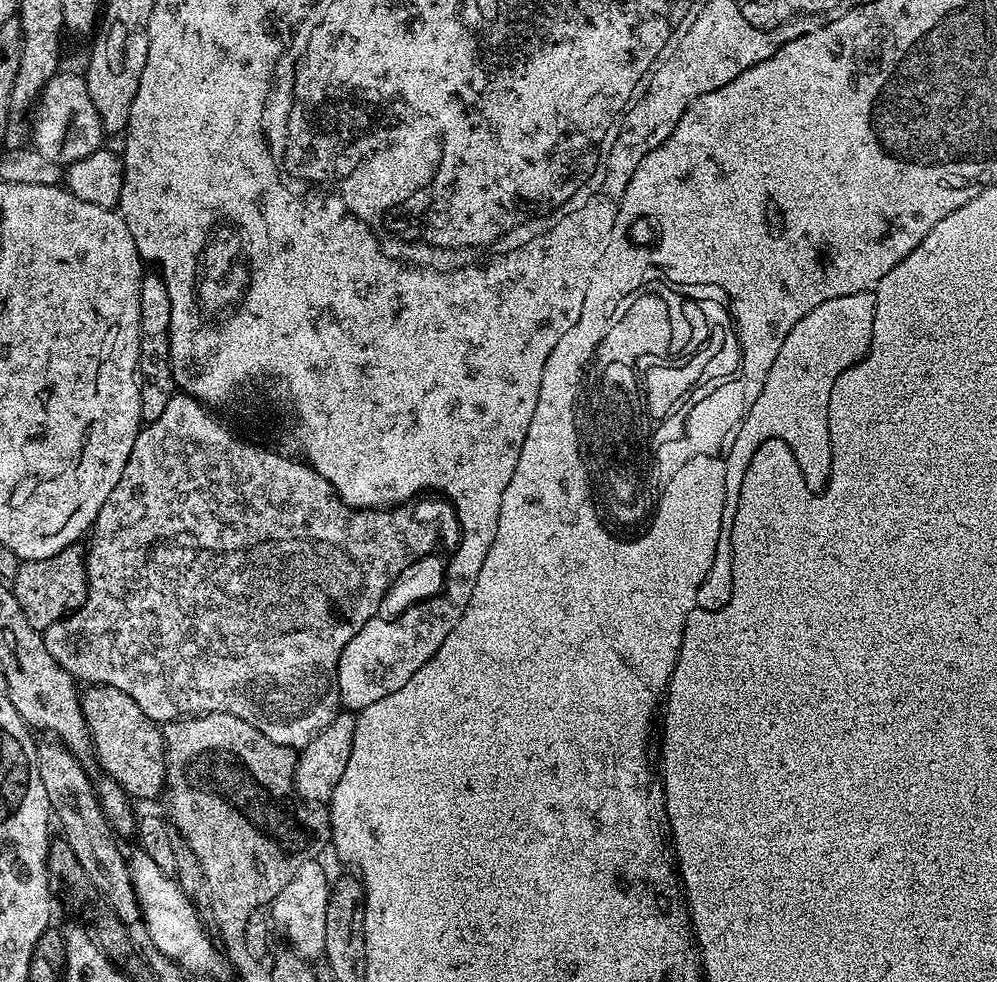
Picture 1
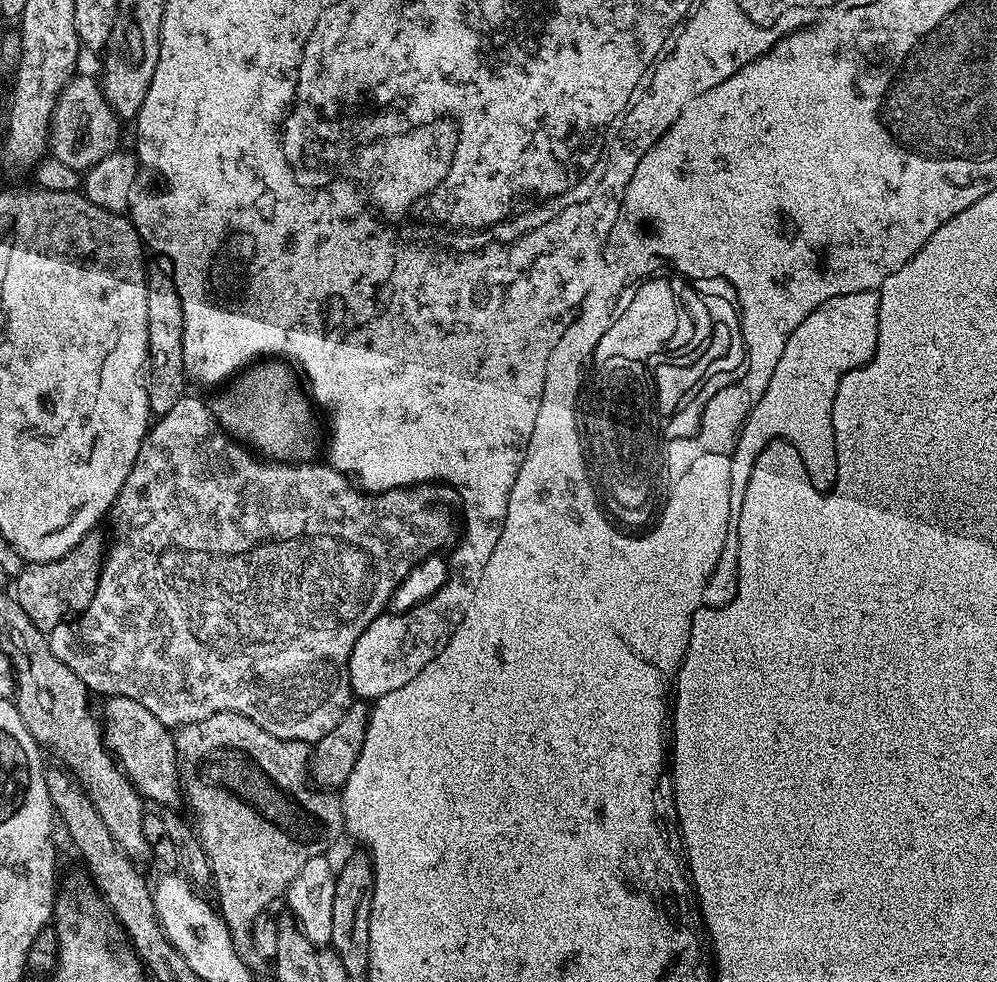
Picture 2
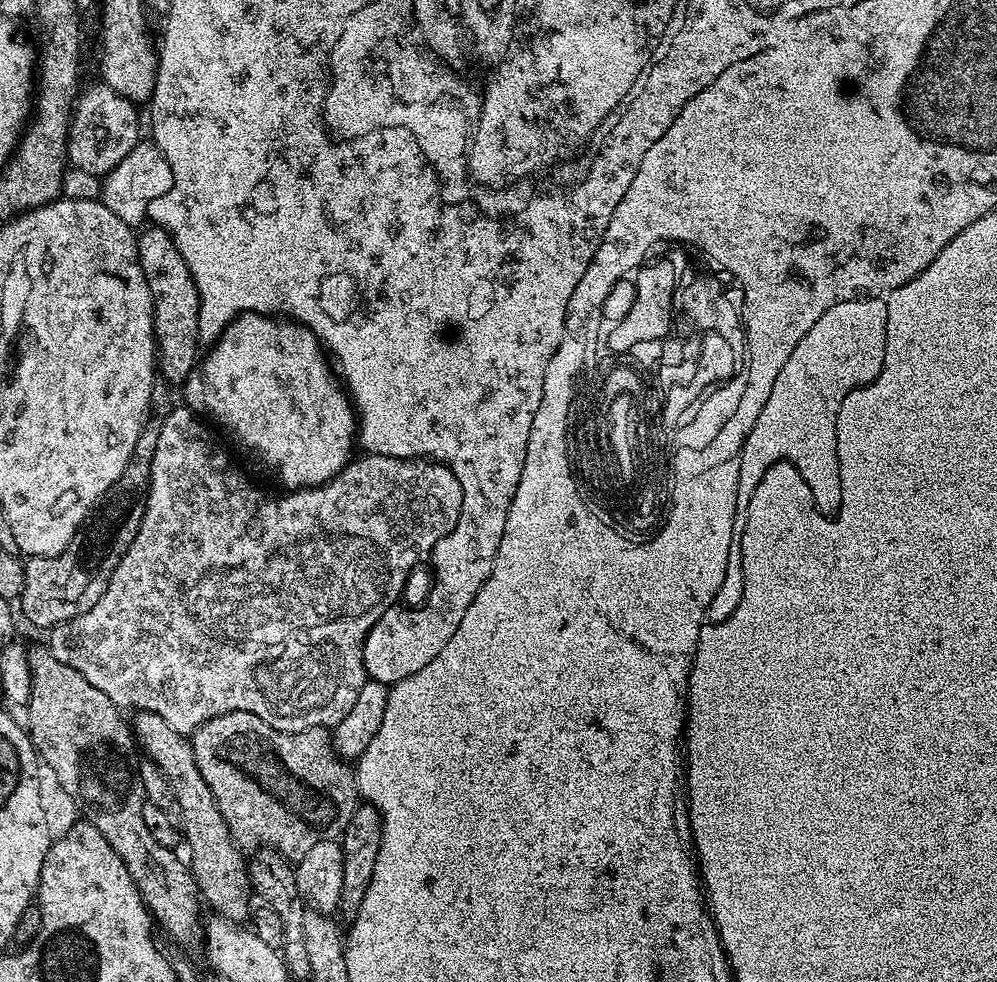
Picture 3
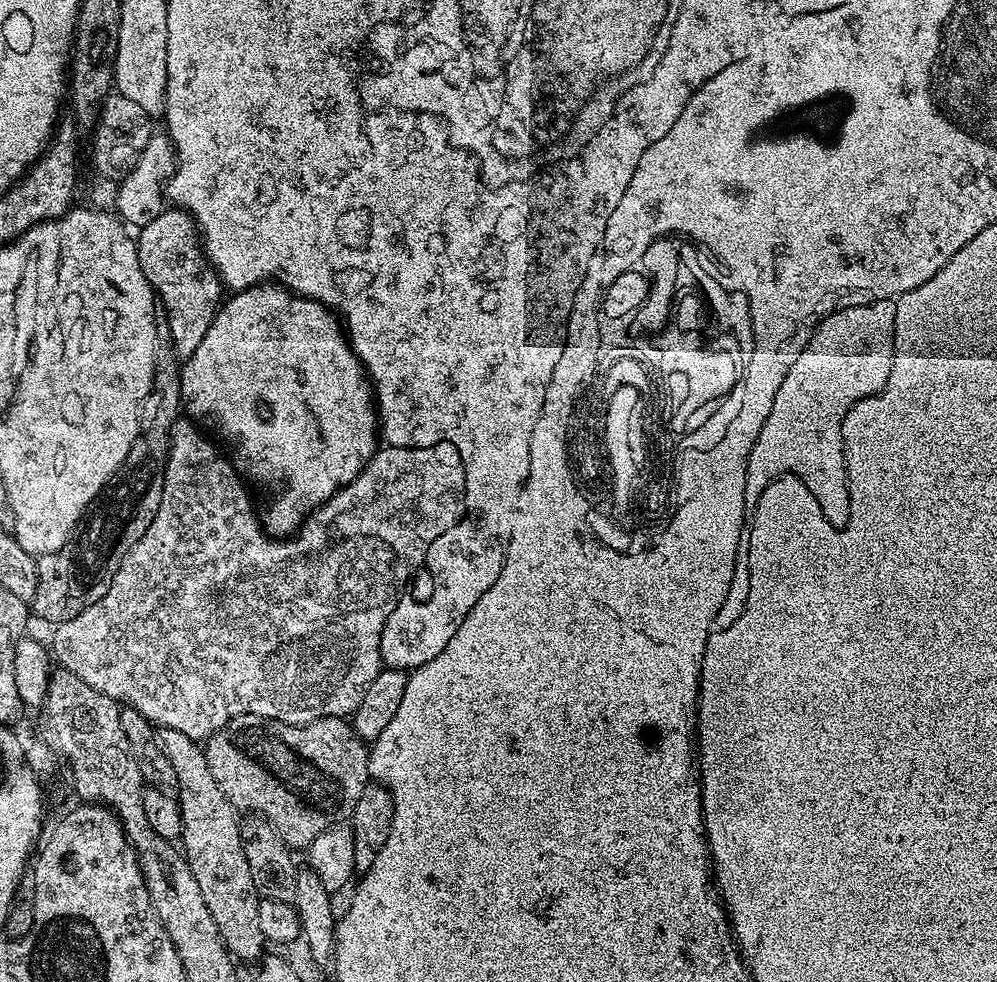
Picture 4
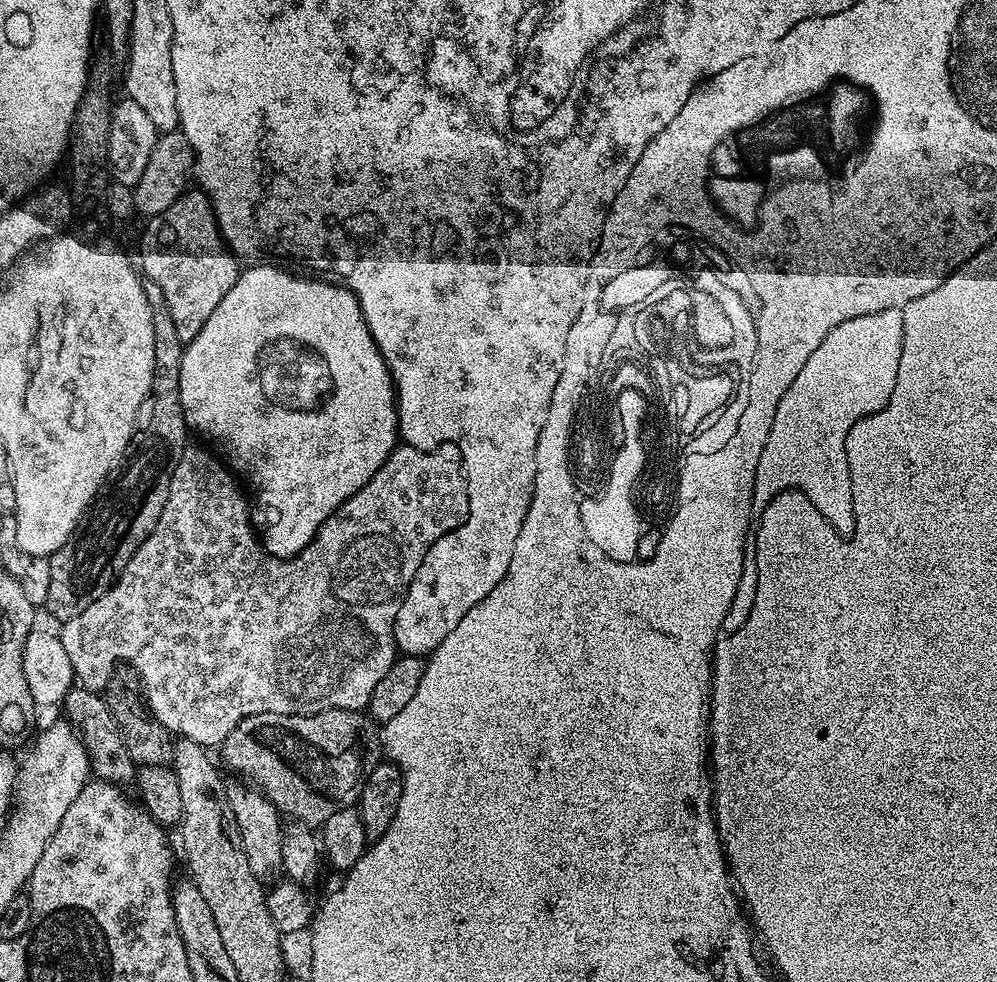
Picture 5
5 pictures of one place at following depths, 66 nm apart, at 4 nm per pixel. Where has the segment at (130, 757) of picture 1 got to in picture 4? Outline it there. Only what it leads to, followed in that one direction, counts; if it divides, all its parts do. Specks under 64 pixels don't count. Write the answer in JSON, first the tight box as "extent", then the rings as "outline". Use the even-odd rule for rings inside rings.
{"extent":[158,728,266,962],"outline":[[[160,728],[158,735],[161,749],[178,776],[176,792],[184,827],[182,855],[202,889],[202,898],[228,951],[240,962],[259,961],[266,952],[266,941],[258,926],[258,906],[262,898],[254,890],[254,878],[250,878],[250,865],[246,862],[244,839],[240,833],[241,817],[226,794],[222,794],[222,786],[214,782],[214,774],[210,774],[210,766],[206,766],[203,747],[197,741],[182,734],[182,730]]]}

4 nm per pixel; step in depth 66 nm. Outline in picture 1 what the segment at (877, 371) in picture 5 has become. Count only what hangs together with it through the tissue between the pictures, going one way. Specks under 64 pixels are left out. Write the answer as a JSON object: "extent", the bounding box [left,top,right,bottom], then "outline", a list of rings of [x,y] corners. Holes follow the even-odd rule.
{"extent":[740,291,876,460],"outline":[[[875,291],[859,292],[858,294],[846,294],[842,298],[830,298],[822,302],[822,306],[814,306],[810,314],[806,314],[786,334],[786,342],[782,342],[782,350],[778,350],[778,358],[774,358],[774,366],[770,366],[770,374],[766,374],[766,386],[762,386],[762,394],[754,398],[754,406],[744,415],[744,421],[740,423],[742,436],[748,436],[748,442],[761,440],[767,445],[775,442],[783,446],[788,440],[788,434],[796,434],[796,430],[808,432],[812,436],[816,450],[816,456],[822,450],[822,460],[826,460],[826,434],[832,433],[832,425],[828,411],[830,410],[830,398],[834,394],[834,382],[838,382],[840,375],[850,366],[858,363],[870,350],[870,342],[874,334],[874,306],[876,305]]]}

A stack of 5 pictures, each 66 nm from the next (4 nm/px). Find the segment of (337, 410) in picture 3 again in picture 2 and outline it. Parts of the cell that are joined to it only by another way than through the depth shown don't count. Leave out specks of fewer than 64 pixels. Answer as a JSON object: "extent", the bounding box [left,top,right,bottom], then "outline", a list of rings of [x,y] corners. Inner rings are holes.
{"extent":[215,364,320,466],"outline":[[[260,364],[257,368],[250,369],[225,396],[218,397],[217,405],[215,404],[218,409],[218,423],[231,439],[255,450],[269,461],[283,462],[289,466],[315,461],[316,443],[320,440],[320,432],[316,429],[316,416],[312,413],[313,401],[302,384],[300,389],[300,384],[296,381],[297,373],[293,372],[284,364]]]}

